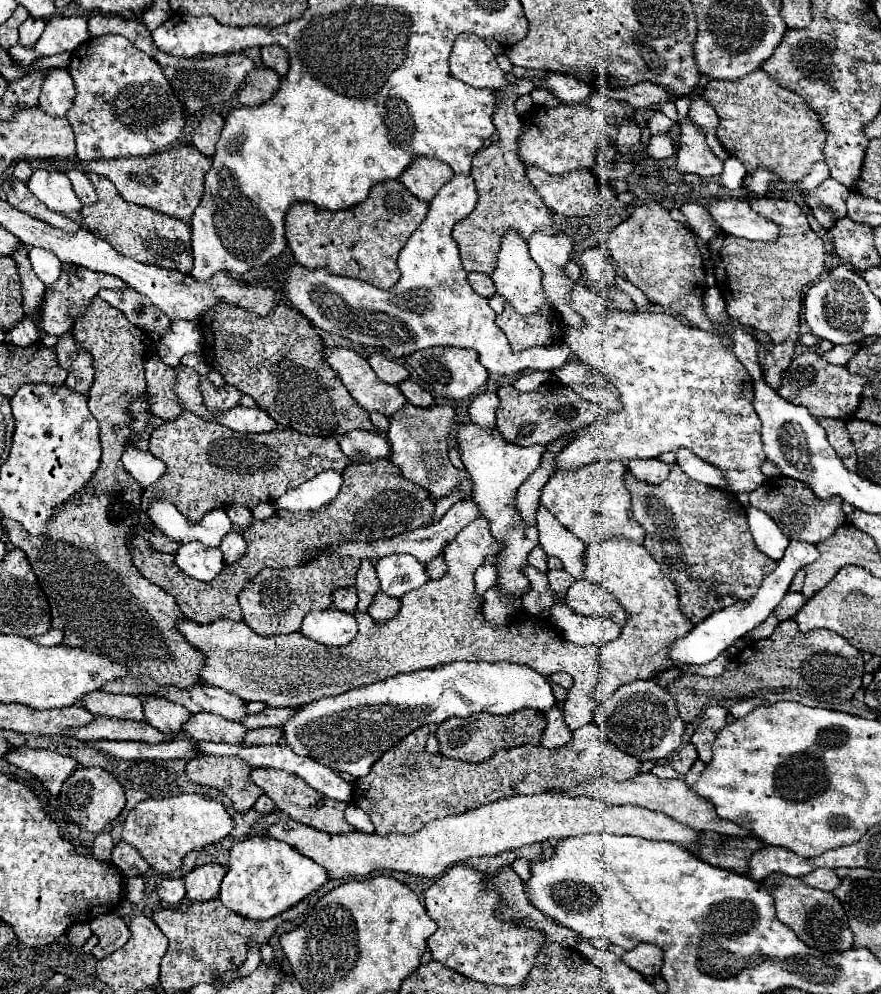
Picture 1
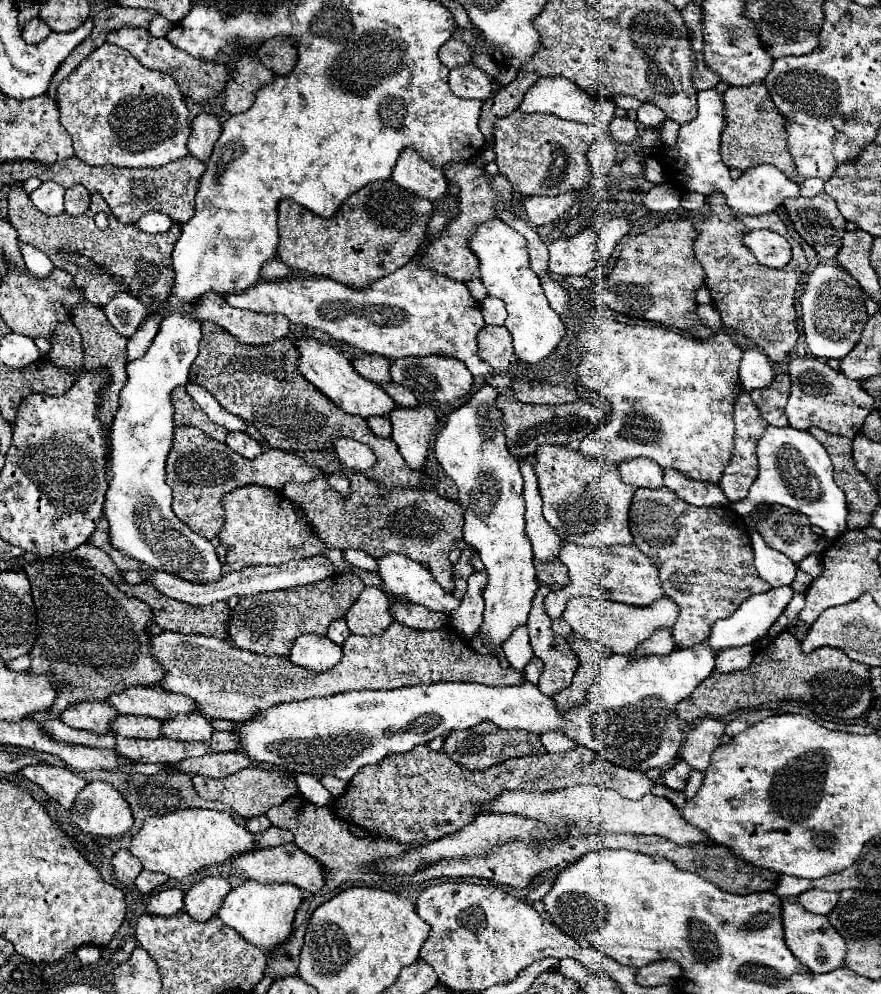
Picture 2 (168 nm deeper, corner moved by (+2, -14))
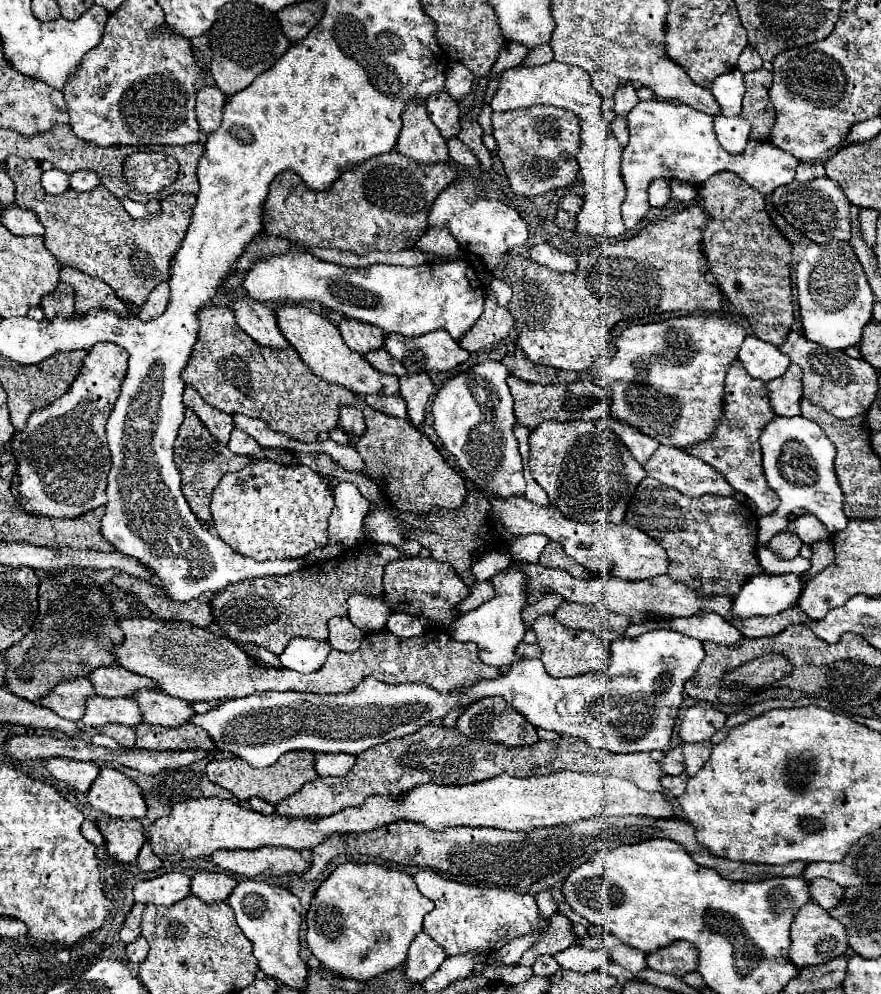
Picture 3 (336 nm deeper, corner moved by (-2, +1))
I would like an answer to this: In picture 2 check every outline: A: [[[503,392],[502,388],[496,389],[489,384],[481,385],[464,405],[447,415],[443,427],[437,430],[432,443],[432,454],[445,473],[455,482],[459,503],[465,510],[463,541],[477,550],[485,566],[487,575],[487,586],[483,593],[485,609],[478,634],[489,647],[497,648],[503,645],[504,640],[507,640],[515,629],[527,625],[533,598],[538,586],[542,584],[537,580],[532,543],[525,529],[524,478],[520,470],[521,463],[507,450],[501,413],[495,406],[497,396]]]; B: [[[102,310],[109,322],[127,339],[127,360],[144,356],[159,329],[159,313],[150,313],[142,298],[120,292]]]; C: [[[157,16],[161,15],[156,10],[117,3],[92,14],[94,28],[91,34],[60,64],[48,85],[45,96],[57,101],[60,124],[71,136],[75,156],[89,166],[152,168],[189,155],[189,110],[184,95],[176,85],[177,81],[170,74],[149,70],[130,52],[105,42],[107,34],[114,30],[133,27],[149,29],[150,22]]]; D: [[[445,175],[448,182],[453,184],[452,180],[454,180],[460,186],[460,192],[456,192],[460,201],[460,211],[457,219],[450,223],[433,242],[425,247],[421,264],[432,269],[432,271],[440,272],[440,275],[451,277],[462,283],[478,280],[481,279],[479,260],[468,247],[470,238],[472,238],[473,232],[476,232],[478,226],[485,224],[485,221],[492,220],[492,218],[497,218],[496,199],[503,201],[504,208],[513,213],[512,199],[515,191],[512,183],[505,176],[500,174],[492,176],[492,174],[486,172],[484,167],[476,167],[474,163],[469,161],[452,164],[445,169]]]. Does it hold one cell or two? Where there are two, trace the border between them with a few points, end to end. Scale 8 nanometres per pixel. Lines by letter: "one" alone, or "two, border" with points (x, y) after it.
A: one
B: two, border (150, 313), (140, 327), (127, 339)
C: two, border (105, 43), (96, 47), (58, 85), (57, 100)
D: one

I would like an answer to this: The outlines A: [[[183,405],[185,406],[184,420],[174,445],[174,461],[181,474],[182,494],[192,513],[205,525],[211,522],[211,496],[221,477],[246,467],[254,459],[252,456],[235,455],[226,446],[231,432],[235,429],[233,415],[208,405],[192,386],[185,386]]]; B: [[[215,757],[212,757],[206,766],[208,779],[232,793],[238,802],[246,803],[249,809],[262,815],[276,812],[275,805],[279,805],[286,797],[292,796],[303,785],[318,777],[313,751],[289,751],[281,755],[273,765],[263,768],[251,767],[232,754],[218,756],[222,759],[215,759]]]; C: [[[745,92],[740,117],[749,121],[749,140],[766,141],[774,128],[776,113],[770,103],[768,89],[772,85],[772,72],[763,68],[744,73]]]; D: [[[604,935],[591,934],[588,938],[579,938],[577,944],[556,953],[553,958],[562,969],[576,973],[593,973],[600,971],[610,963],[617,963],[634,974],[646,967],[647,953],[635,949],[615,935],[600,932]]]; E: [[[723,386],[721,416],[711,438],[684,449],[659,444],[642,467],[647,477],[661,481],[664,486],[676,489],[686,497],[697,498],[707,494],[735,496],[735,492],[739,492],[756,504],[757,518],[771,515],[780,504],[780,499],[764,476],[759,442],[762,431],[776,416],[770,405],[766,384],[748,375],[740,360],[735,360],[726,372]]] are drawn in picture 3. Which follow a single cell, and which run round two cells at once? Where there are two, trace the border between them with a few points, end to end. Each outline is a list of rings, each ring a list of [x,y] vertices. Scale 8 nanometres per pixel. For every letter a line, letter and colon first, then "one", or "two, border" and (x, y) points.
A: two, border (185, 408), (188, 407), (199, 418), (203, 426), (220, 443), (225, 445)
B: two, border (245, 802), (249, 798), (259, 796), (274, 806)
C: one
D: two, border (578, 944), (587, 948), (603, 948), (613, 962)
E: two, border (683, 449), (685, 452), (697, 456), (715, 468), (735, 491)

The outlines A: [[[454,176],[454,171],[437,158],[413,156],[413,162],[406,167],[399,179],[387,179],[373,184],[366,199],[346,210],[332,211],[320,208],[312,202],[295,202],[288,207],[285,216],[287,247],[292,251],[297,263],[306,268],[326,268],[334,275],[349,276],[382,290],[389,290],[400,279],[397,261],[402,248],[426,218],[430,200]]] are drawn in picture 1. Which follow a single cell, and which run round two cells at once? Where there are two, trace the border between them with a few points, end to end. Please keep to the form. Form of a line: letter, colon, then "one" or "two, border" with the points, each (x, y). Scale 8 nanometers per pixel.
A: two, border (399, 179), (413, 195), (428, 203)

